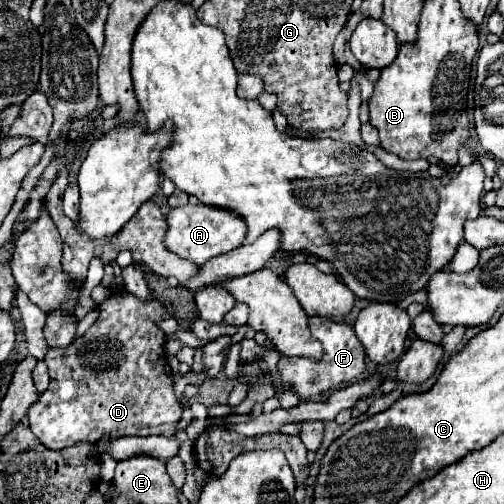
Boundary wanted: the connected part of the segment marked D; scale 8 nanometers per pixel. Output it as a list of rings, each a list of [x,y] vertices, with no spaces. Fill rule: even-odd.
[[[126,289],[112,291],[110,297],[104,299],[96,309],[100,315],[84,335],[76,335],[68,347],[48,349],[44,363],[48,365],[50,385],[44,393],[40,393],[38,401],[30,405],[28,423],[32,433],[50,449],[64,449],[76,441],[96,443],[102,437],[118,435],[172,437],[178,427],[182,407],[172,389],[172,375],[166,373],[166,335],[158,327],[158,321],[172,317],[172,313],[156,297],[138,299]]]

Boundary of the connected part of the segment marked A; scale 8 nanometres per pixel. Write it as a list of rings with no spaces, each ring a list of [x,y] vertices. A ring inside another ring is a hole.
[[[204,203],[172,207],[166,215],[166,221],[168,221],[166,247],[172,253],[176,253],[182,259],[188,259],[196,265],[204,265],[208,259],[240,247],[246,239],[246,223],[238,213],[234,213],[230,209],[210,207]]]

